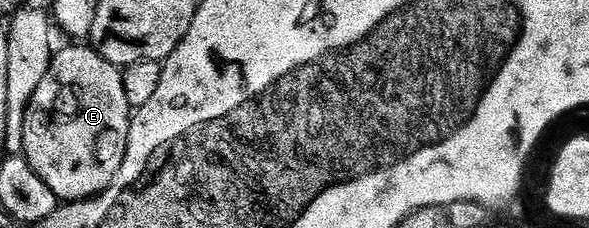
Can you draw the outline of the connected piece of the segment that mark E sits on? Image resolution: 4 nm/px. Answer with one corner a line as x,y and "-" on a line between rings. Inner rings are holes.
85,44
69,45
73,46
58,49
54,53
50,70
32,96
24,130
23,156
59,202
89,200
104,192
114,182
127,153
133,115
133,105
125,96
122,71
108,62
94,47

